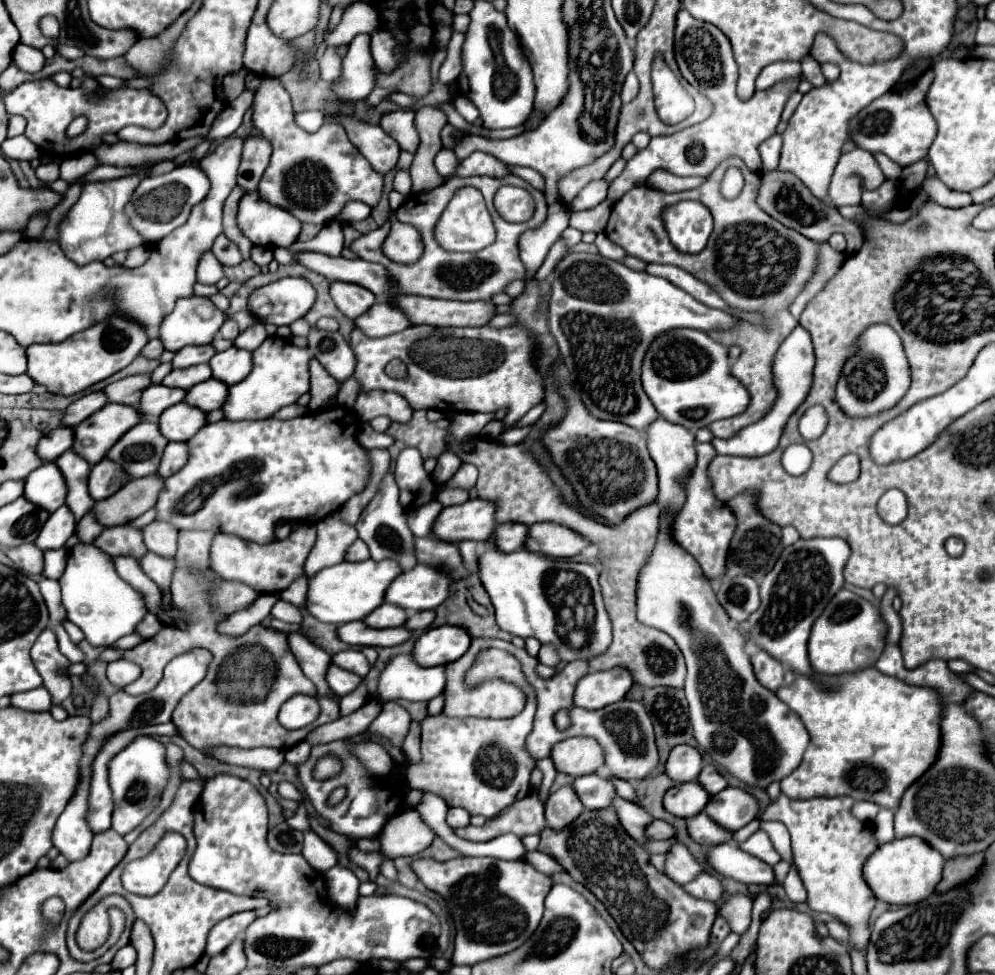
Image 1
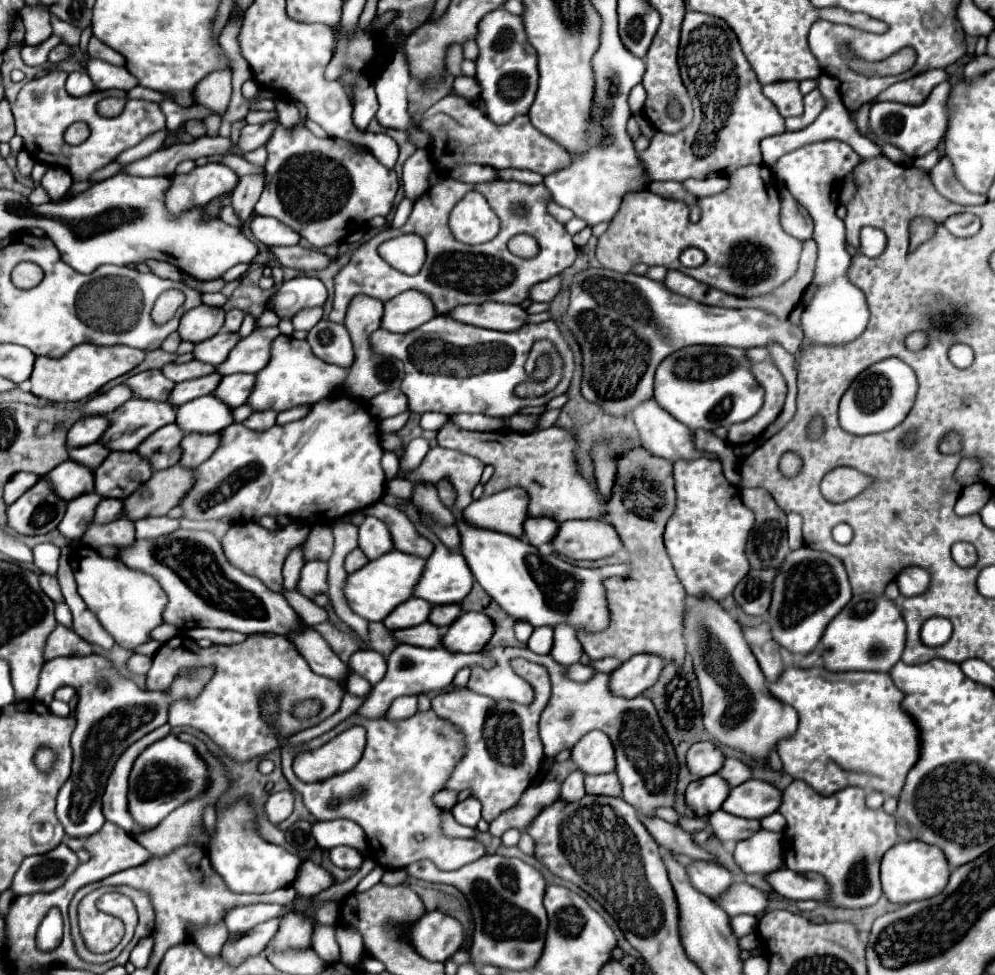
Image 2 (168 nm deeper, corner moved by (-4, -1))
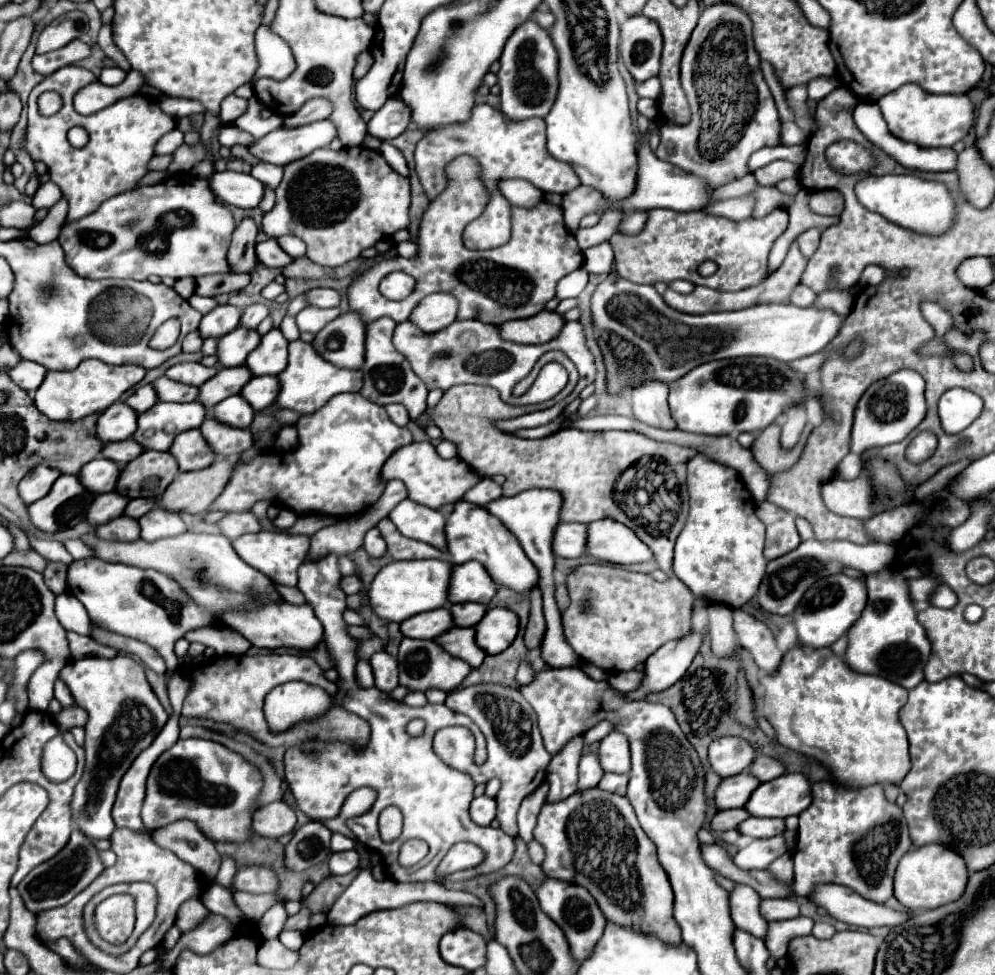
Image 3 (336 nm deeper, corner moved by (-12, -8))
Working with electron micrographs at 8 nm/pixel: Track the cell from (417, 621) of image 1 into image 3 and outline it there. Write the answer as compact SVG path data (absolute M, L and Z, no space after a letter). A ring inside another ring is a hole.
M458 603L450 607L452 621L456 627L474 627L486 613L486 605L482 603Z

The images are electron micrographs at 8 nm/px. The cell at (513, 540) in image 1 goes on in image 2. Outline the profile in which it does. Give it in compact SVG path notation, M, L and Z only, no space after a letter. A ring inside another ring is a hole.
M528 518L524 528L526 528L524 540L530 542L532 546L540 546L540 544L554 540L554 536L558 534L560 522L556 522L552 518Z

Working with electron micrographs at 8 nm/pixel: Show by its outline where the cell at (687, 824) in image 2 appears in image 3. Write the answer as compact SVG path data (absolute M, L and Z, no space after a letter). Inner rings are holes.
M728 809L728 811L718 811L714 815L714 819L710 821L710 829L714 833L722 833L728 829L736 829L744 819L748 819L750 815L744 809Z

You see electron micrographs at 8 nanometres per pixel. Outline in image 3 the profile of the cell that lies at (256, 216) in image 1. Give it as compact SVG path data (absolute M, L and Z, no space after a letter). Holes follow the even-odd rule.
M284 235L284 237L276 239L276 241L278 241L278 245L280 245L288 255L292 255L294 259L304 257L306 254L306 245L304 241L302 241L302 239L296 239L294 235Z

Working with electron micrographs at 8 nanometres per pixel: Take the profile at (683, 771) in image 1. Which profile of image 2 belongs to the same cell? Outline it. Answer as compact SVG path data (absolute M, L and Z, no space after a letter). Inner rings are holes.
M696 742L690 750L688 750L688 768L696 778L704 778L710 776L714 772L718 772L724 764L724 754L718 746L714 746L712 742Z

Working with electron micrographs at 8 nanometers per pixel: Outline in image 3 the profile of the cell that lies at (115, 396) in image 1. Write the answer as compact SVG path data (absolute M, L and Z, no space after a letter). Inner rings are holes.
M160 377L152 383L152 387L156 387L156 395L160 395L160 401L178 401L178 403L188 403L188 401L196 401L198 397L198 389L192 385L184 385L184 383L176 383L168 377Z

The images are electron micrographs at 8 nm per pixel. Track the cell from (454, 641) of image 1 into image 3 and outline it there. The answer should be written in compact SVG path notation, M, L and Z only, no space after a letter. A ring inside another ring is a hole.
M494 607L486 611L484 619L474 625L476 629L476 643L478 647L488 653L500 653L504 651L512 639L518 633L518 617L512 615L510 609L504 607Z

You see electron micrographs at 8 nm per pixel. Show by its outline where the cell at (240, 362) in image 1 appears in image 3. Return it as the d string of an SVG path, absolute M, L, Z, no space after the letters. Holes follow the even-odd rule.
M270 329L256 351L248 355L246 367L252 369L252 375L278 375L286 367L288 359L288 341L284 339L280 329Z

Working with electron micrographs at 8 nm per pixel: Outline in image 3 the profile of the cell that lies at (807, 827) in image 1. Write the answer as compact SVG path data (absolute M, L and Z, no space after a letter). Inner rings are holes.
M832 781L812 785L812 807L798 815L798 837L794 857L794 893L808 897L816 883L838 883L850 887L864 899L886 903L892 897L892 877L900 857L910 849L902 809L884 799L880 785L844 789ZM834 819L834 827L830 821Z

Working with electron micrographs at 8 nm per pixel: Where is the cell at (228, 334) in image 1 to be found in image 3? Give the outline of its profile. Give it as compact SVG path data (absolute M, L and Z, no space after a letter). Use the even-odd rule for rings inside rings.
M252 305L248 309L244 309L242 317L240 317L240 325L248 327L248 329L256 329L258 323L268 315L268 307L266 305Z

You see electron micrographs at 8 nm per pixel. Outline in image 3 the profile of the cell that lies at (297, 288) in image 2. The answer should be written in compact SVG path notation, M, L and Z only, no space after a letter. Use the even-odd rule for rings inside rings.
M316 287L316 289L308 289L304 293L308 305L320 307L320 309L330 309L330 307L338 307L340 303L340 295L334 289L326 289L326 287Z

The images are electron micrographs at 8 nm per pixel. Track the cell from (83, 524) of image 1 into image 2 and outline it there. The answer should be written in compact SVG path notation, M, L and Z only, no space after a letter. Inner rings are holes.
M106 498L106 500L102 500L98 504L98 508L96 508L96 520L94 522L100 522L100 524L112 522L114 518L122 516L122 510L124 510L124 502L122 500Z

